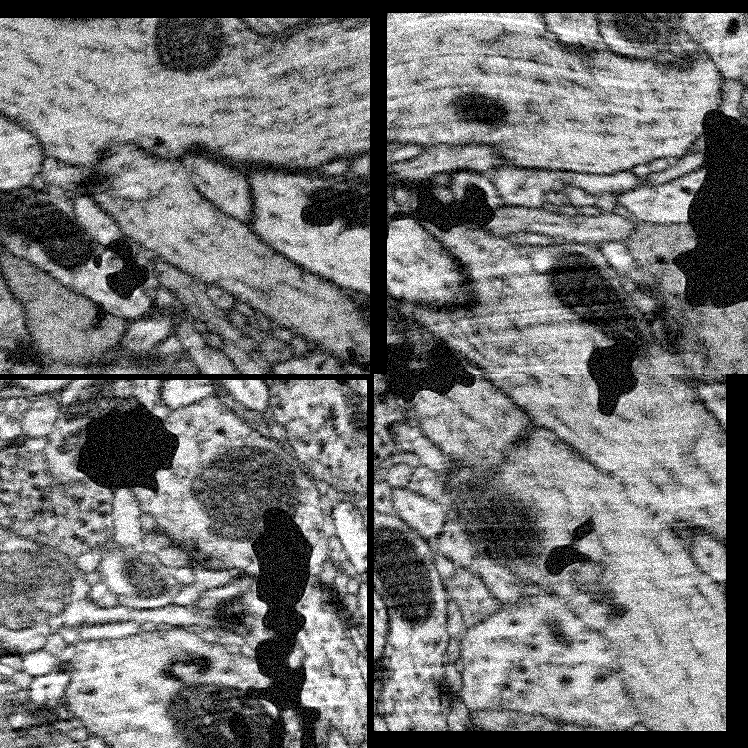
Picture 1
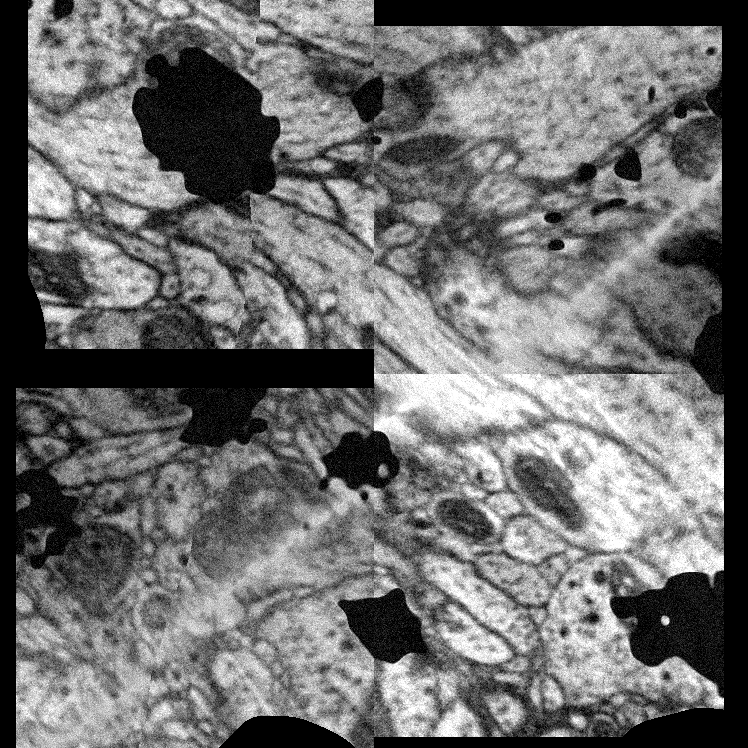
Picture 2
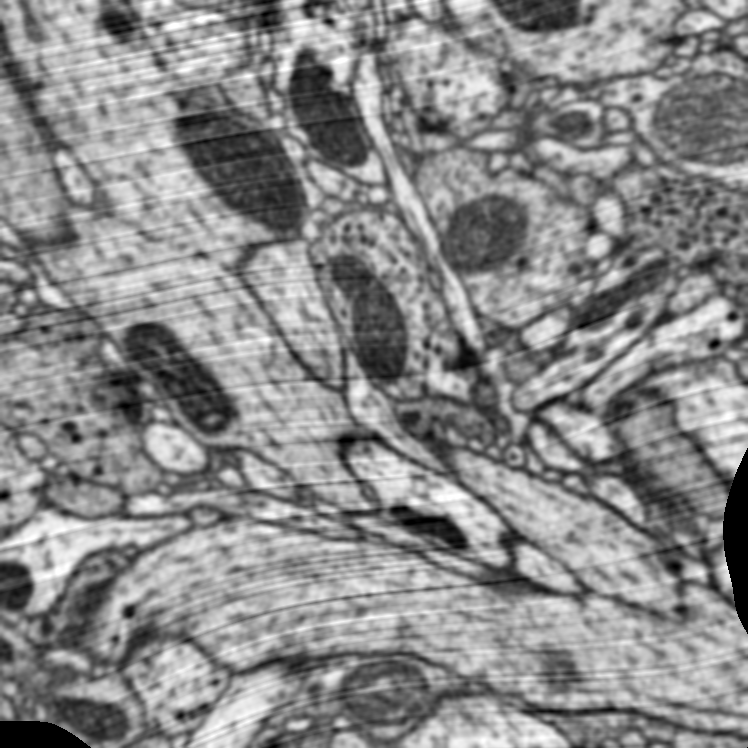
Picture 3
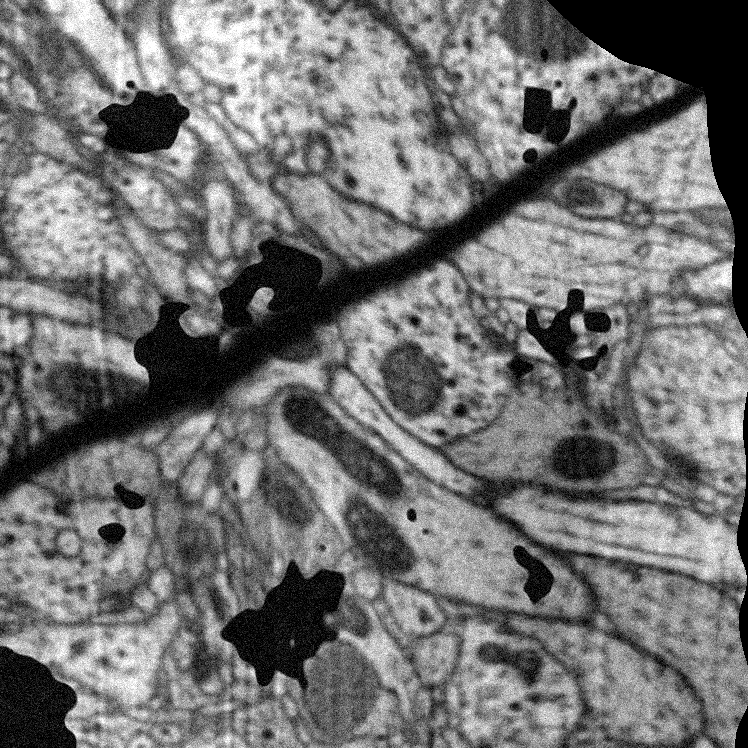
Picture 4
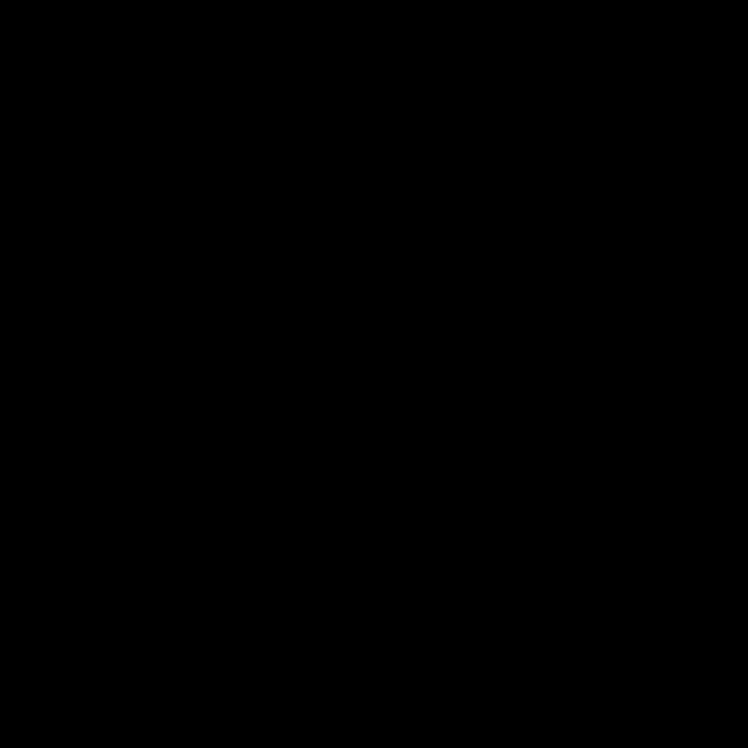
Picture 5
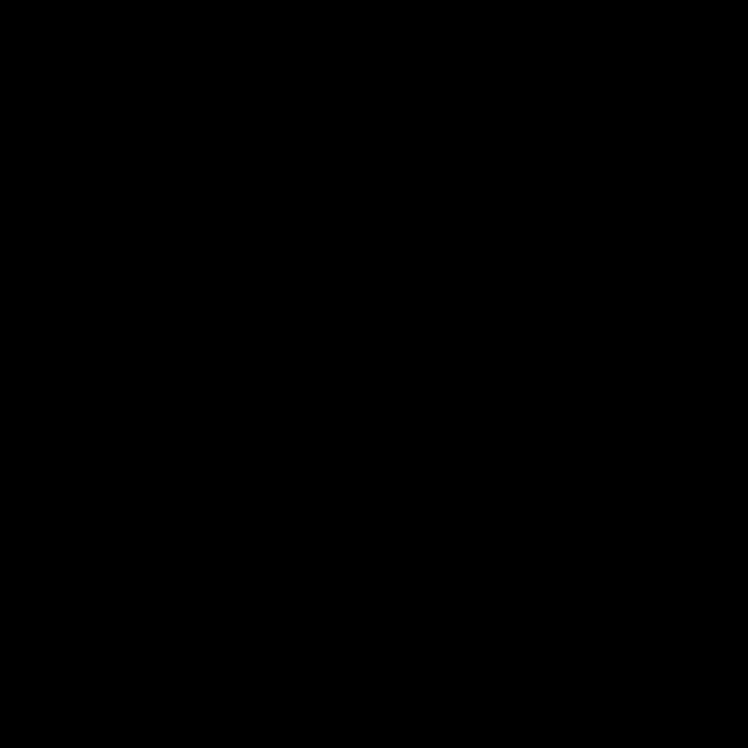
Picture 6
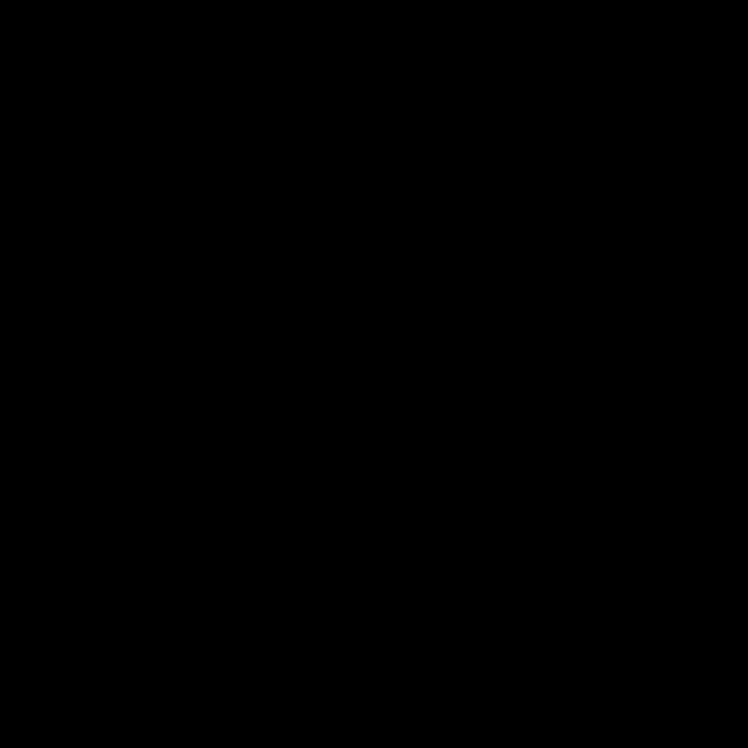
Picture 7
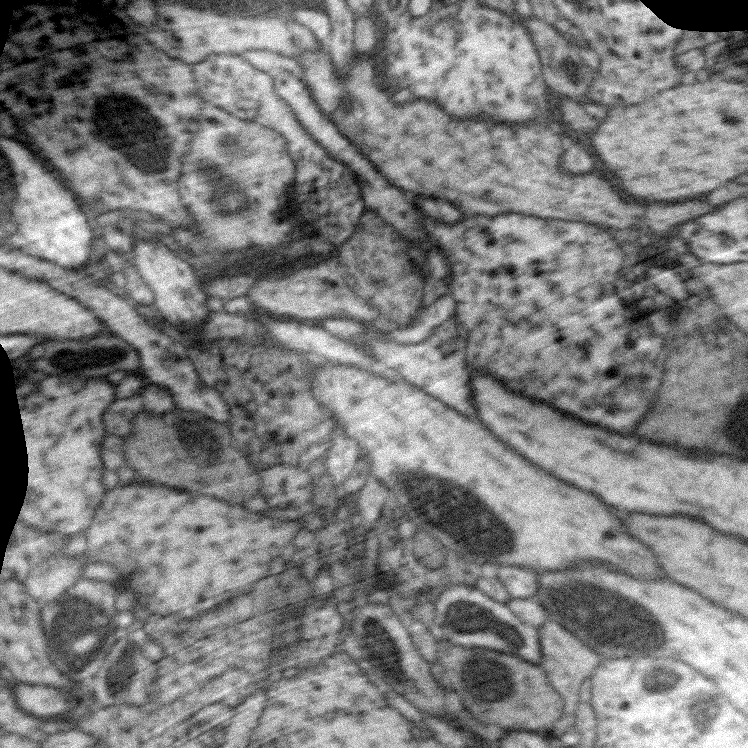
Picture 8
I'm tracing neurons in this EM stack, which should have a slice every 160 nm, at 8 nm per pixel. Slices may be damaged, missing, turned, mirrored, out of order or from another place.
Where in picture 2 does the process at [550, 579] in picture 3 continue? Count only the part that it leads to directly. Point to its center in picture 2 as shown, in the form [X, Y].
[309, 194]

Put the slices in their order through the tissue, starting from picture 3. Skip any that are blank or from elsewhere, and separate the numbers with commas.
3, 1, 2, 8, 4

